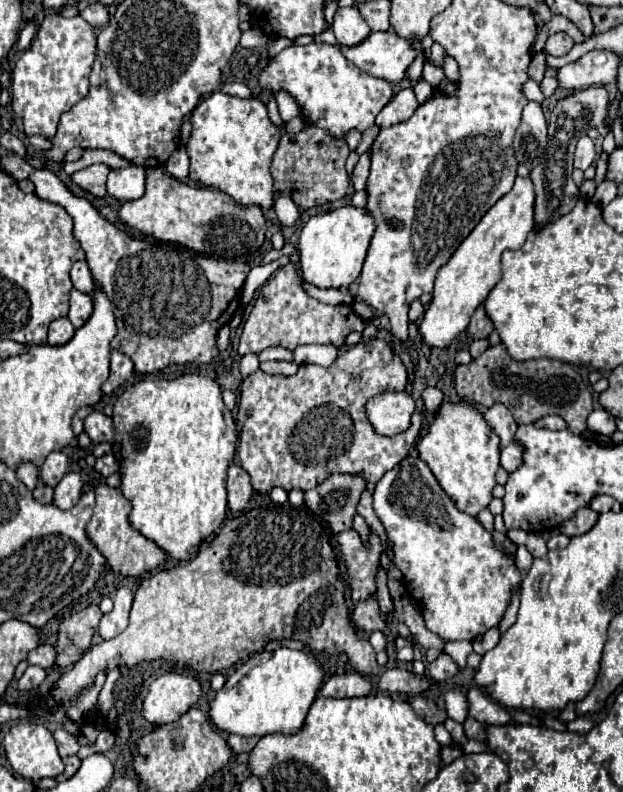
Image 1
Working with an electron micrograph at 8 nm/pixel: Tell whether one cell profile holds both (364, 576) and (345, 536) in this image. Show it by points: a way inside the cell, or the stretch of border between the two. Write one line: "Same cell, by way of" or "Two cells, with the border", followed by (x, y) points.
Same cell, by way of (357, 575)

